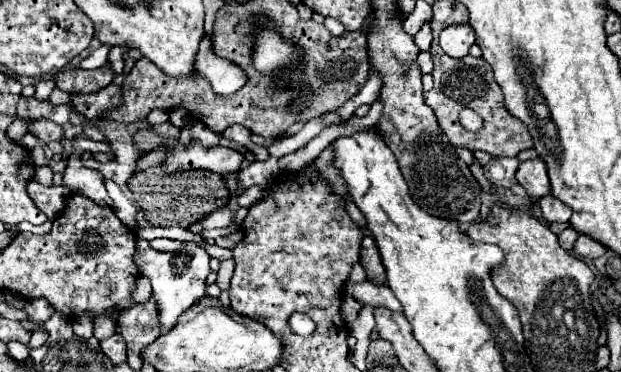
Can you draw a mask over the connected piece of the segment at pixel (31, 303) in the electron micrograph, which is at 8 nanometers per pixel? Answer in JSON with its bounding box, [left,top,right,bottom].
[24,298,54,323]

